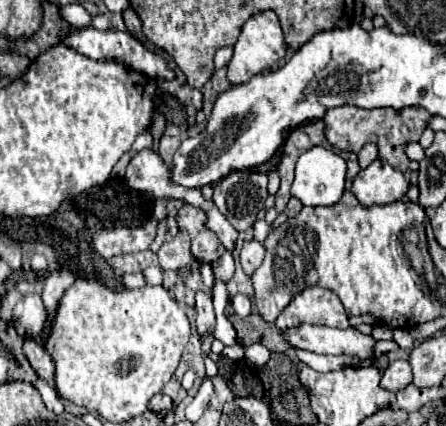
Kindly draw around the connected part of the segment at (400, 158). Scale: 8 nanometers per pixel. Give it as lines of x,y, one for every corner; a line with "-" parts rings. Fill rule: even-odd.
334,107
328,109
324,115
324,133
326,139
342,149
342,151
354,151
358,153
362,145
376,143
380,151
380,159
390,163
394,169
408,171
408,157
406,157
406,145
412,141
418,141
422,131
426,129
426,123
430,119
430,113
426,109
358,109
358,107

